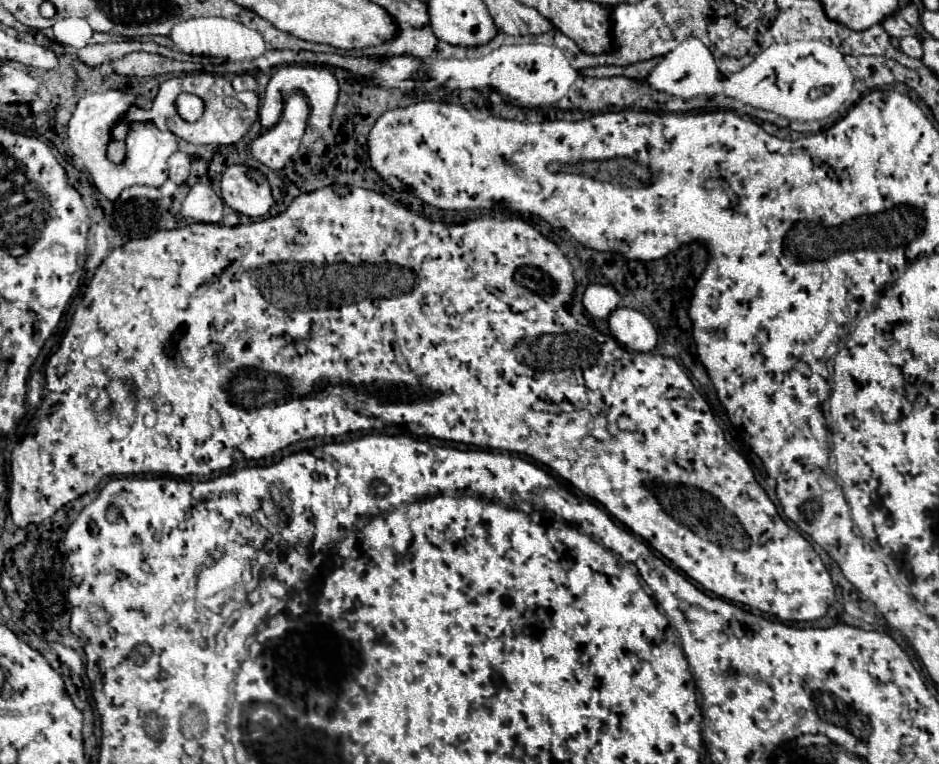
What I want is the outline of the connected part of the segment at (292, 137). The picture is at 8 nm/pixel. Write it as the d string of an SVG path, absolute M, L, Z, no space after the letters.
M291 94L287 100L285 100L285 108L283 108L283 116L281 116L281 122L277 122L273 128L269 128L265 134L257 136L253 142L251 142L251 156L265 164L267 168L271 170L281 170L289 158L299 150L299 144L301 144L301 136L307 128L307 118L309 118L309 104L307 104L307 98L303 94Z

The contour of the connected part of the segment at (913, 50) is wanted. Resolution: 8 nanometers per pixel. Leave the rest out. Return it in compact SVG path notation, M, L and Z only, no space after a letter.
M915 36L899 38L899 48L909 58L921 58L921 46L919 46L919 40Z

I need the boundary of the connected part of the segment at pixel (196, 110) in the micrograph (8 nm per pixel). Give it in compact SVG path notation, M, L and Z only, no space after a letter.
M183 92L175 98L175 108L183 120L199 120L203 114L203 100L195 94Z

